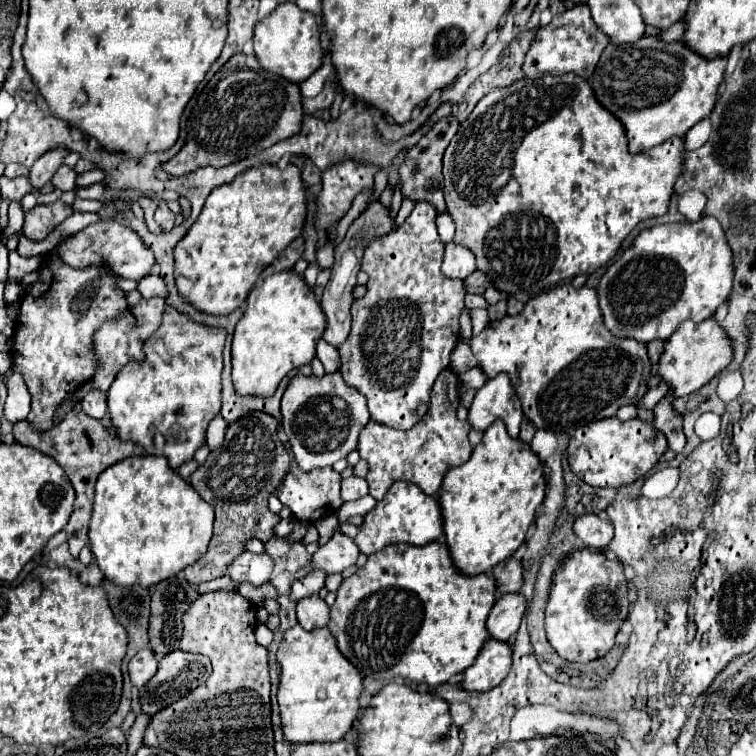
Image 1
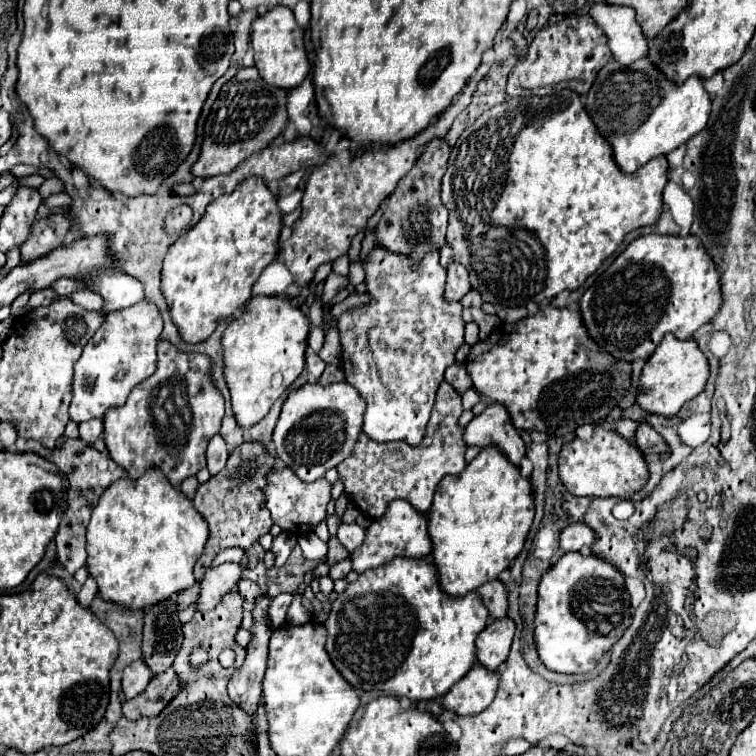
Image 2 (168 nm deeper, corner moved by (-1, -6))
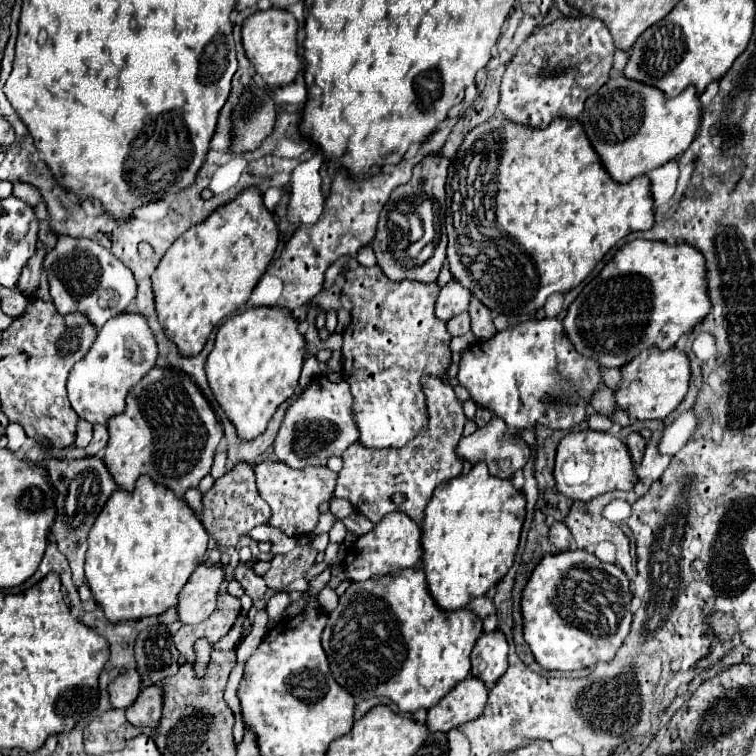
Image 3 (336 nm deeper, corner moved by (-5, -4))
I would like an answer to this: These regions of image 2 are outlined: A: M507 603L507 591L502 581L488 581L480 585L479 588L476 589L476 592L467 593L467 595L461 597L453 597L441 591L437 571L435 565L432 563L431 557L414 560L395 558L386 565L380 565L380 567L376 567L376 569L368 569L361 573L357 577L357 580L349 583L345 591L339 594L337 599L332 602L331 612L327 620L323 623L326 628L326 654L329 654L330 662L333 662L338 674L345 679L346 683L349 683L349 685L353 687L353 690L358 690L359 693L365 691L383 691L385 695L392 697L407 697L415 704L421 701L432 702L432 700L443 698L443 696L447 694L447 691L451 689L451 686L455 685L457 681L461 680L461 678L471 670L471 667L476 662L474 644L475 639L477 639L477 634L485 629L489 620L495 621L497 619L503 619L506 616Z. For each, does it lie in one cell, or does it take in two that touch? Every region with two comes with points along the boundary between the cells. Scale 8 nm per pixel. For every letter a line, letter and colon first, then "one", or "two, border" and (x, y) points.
A: two, border (476, 592), (478, 600), (485, 608), (490, 619)

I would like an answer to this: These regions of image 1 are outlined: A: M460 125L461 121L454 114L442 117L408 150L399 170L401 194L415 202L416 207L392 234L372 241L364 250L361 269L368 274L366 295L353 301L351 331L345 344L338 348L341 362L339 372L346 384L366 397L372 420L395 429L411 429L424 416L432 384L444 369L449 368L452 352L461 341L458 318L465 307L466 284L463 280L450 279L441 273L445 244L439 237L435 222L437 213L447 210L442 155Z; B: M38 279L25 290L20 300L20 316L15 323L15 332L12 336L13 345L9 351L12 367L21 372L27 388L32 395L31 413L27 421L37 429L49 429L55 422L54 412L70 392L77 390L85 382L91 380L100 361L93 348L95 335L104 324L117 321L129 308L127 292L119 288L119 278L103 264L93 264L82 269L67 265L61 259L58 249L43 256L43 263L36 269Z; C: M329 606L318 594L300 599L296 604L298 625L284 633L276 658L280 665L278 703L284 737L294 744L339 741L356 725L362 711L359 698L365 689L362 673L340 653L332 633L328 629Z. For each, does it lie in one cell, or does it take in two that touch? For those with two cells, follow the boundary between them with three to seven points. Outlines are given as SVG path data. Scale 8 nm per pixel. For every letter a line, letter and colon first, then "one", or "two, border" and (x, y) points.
A: two, border (415, 202), (417, 200), (426, 200), (437, 212)
B: one
C: two, border (298, 624), (304, 629), (327, 626)

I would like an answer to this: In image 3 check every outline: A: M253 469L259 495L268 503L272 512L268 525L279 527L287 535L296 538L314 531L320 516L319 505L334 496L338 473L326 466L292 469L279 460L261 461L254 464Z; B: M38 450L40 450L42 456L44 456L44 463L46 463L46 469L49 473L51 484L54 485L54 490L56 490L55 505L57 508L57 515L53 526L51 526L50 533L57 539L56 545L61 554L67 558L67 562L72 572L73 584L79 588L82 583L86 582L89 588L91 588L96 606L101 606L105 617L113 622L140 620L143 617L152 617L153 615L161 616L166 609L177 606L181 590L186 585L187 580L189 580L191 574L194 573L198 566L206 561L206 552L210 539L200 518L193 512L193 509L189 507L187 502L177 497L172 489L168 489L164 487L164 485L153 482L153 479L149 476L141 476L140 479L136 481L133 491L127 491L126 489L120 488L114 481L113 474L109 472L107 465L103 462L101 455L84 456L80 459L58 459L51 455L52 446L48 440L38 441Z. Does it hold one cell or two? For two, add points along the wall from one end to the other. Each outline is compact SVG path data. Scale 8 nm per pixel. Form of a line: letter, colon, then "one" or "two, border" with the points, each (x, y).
A: one
B: two, border (119, 488), (104, 503), (89, 529), (83, 566), (84, 579), (86, 581)

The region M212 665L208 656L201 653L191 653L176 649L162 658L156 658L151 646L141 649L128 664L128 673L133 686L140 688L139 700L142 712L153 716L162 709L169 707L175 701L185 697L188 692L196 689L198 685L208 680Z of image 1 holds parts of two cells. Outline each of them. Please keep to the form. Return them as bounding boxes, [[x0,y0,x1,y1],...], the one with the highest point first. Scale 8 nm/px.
[[128,646,159,687],[139,648,211,716]]

